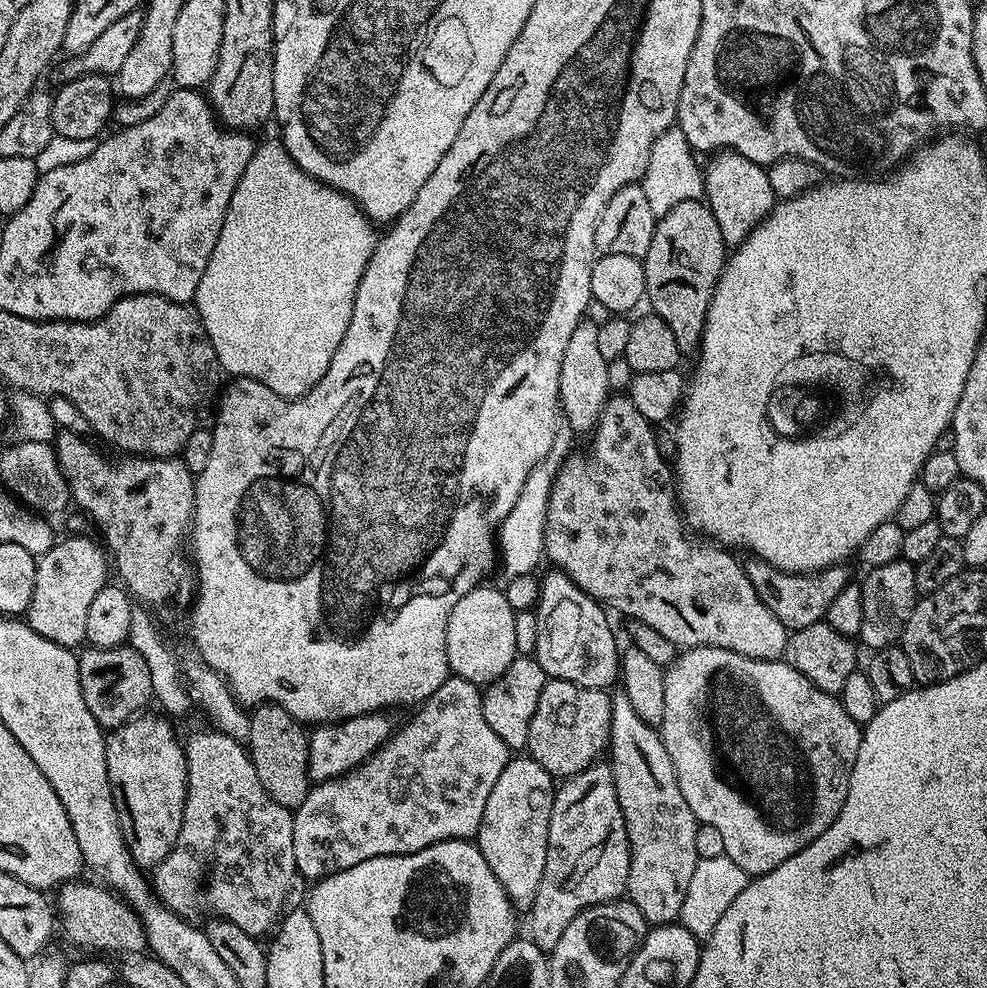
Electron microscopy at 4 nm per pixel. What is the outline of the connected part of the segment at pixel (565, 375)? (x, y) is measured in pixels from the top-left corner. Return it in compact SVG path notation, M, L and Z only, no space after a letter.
M593 319L581 320L578 326L574 326L574 334L570 334L570 342L566 342L566 350L562 354L562 374L558 378L560 412L580 436L587 432L588 435L595 433L596 423L610 395L607 384L609 360L602 358L602 349L598 346L599 329L600 325Z

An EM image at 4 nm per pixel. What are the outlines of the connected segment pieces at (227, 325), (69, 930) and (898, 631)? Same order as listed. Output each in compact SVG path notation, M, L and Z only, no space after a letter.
M273 138L263 144L257 143L250 162L246 162L246 170L242 170L242 178L238 178L238 186L230 198L230 206L226 210L226 218L222 222L222 234L218 234L218 242L214 242L214 254L210 254L210 262L206 262L206 270L202 274L202 282L198 282L198 290L194 307L202 318L202 326L206 326L206 334L214 346L214 354L218 354L218 362L229 377L245 376L254 382L262 382L274 394L285 398L304 396L326 374L330 366L330 358L334 358L334 350L342 342L346 334L346 326L350 326L352 307L356 291L360 285L362 274L366 270L368 260L376 248L378 232L373 221L364 215L364 211L344 192L321 184L312 176L305 174L290 158L283 143Z
M69 882L67 884L61 884L58 891L54 896L54 908L58 913L58 924L64 927L64 932L69 936L70 939L73 940L76 944L81 944L82 947L88 948L84 950L91 950L96 954L112 954L108 952L117 952L120 955L120 958L132 958L137 954L143 953L145 949L148 948L148 939L146 938L146 934L144 933L144 924L140 921L136 916L136 912L132 909L129 904L125 904L123 900L120 899L119 896L116 895L115 892L109 890L107 887L101 886L99 883L91 882L92 884L80 884L81 882Z
M903 558L895 559L870 569L868 577L860 584L864 617L858 640L863 647L865 644L868 650L885 648L899 641L918 599L915 567Z

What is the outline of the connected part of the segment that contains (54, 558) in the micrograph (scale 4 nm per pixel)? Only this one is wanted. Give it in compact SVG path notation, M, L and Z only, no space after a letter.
M72 534L69 537L69 540L56 542L48 553L37 559L34 598L30 598L26 621L42 638L76 650L85 643L90 602L94 602L98 590L109 583L110 560L105 549L99 543L96 545L87 540L87 535Z

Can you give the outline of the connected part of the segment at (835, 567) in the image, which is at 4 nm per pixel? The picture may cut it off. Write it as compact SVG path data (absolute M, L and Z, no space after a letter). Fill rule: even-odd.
M749 555L743 561L744 572L750 578L750 586L754 586L754 594L762 598L762 602L782 622L782 626L788 629L789 633L798 630L806 630L806 626L814 626L821 623L827 617L830 605L846 586L853 583L854 576L848 569L847 563L833 564L822 572L783 572L770 562L766 562L760 556ZM748 559L748 560L747 560Z

